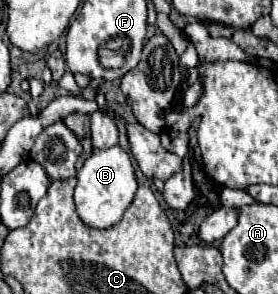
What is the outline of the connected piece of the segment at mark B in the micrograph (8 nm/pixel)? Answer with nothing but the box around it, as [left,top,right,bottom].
[74,145,138,229]

